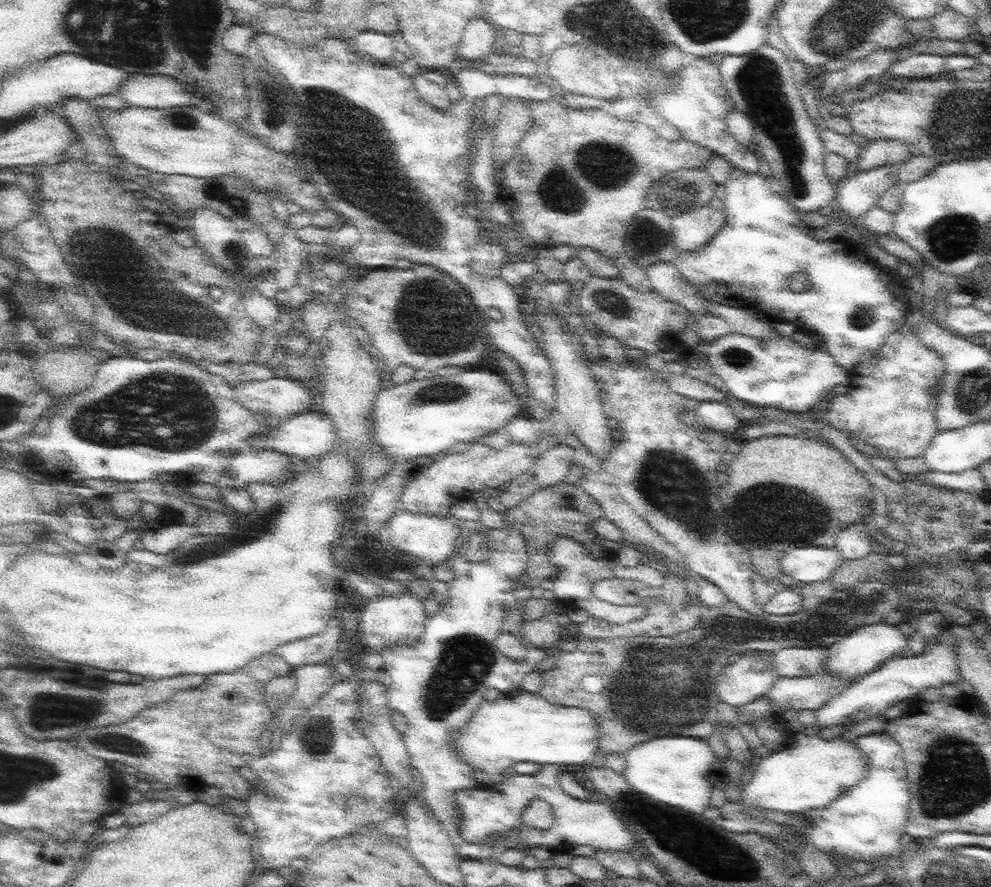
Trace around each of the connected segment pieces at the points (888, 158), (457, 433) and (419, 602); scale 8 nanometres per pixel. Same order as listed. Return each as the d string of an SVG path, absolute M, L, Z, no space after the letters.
M878 139L870 141L866 147L861 148L856 167L859 171L865 171L887 164L898 166L912 156L906 143L892 139Z
M466 370L454 376L434 374L432 378L411 380L400 385L390 383L378 393L374 403L374 442L395 462L424 456L436 457L439 452L448 453L453 451L452 448L470 446L479 442L480 438L504 429L506 424L520 415L523 407L508 378L490 370Z
M408 587L401 595L389 595L385 593L382 598L376 598L362 608L362 616L359 619L360 637L365 648L381 652L387 646L394 644L414 644L424 634L427 620L424 600L410 592Z

